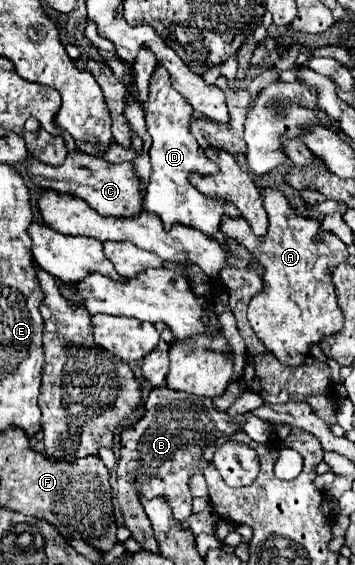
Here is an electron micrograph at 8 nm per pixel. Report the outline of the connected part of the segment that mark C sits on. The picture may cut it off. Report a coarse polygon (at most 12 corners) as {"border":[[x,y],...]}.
{"border":[[70,152],[54,168],[30,160],[36,186],[80,196],[100,216],[138,216],[132,162]]}

